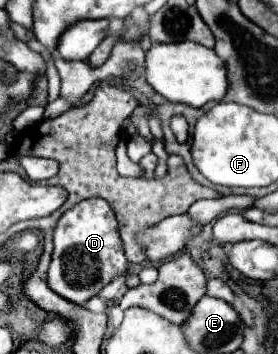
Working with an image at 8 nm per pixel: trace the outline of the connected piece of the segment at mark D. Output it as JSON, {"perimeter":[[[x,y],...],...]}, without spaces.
{"perimeter":[[[88,198],[62,214],[53,233],[48,286],[74,304],[86,304],[114,276],[126,274],[128,260],[118,234],[118,222],[110,204],[101,198]]]}

